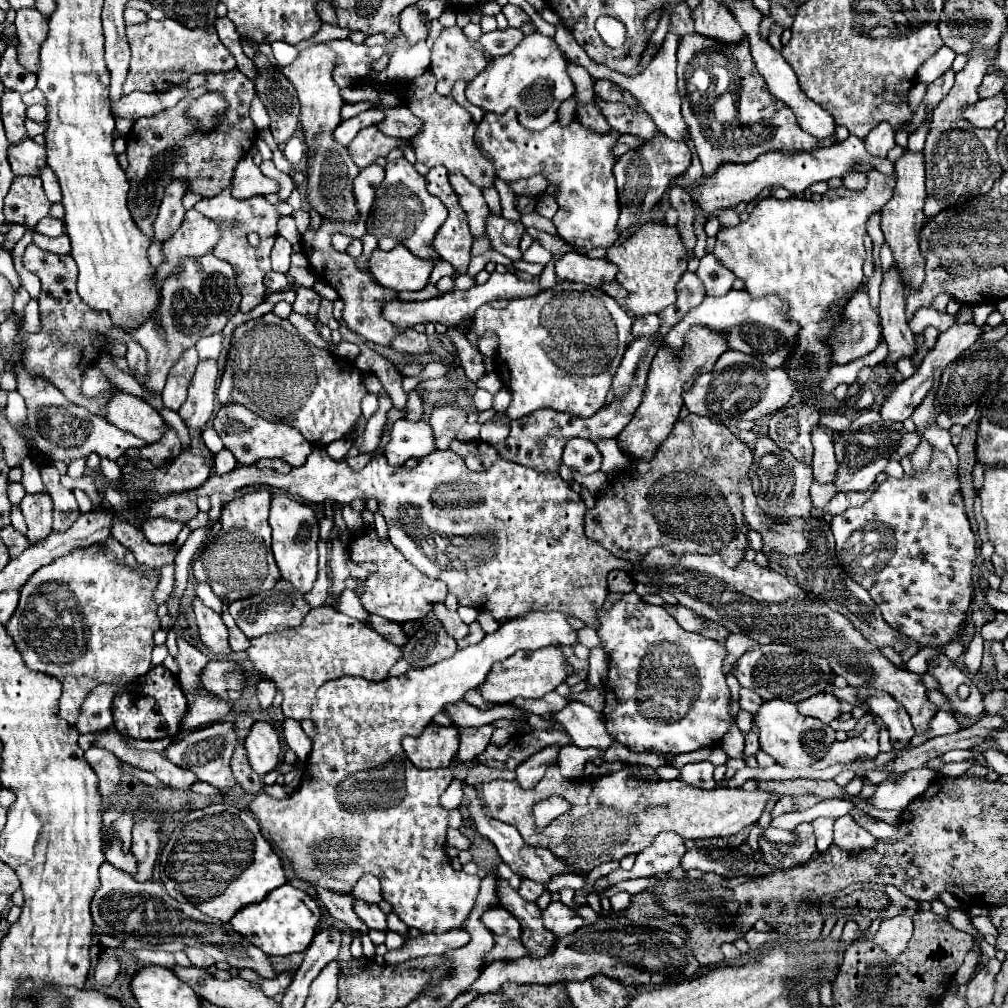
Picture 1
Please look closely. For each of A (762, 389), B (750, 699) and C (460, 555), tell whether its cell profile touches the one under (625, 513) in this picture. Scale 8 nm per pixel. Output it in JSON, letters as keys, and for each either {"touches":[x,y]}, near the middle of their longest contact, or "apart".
{"A":{"touches":[713,421]},"B":"apart","C":{"touches":[599,541]}}

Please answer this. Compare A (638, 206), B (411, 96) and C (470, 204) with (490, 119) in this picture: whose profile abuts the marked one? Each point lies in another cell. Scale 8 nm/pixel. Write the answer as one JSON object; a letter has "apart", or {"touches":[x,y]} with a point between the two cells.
{"A":{"touches":[617,197]},"B":{"touches":[474,140]},"C":"apart"}

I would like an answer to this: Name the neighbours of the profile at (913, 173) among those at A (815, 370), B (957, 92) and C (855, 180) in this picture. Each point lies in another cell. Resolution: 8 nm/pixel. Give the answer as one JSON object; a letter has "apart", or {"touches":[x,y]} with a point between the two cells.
{"A":{"touches":[892,191]},"B":{"touches":[925,186]},"C":"apart"}

